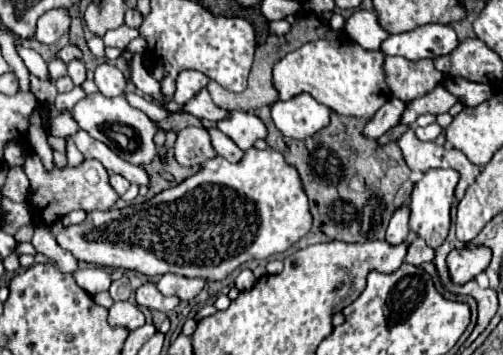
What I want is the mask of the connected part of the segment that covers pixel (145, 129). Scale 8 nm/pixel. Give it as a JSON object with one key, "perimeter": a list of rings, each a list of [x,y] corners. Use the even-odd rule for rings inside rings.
{"perimeter":[[[88,94],[72,108],[72,114],[82,130],[86,130],[92,138],[104,142],[110,150],[114,150],[122,160],[130,164],[150,164],[158,156],[158,148],[154,144],[154,136],[158,132],[156,122],[152,122],[144,112],[132,108],[124,96],[108,98],[104,94]]]}

